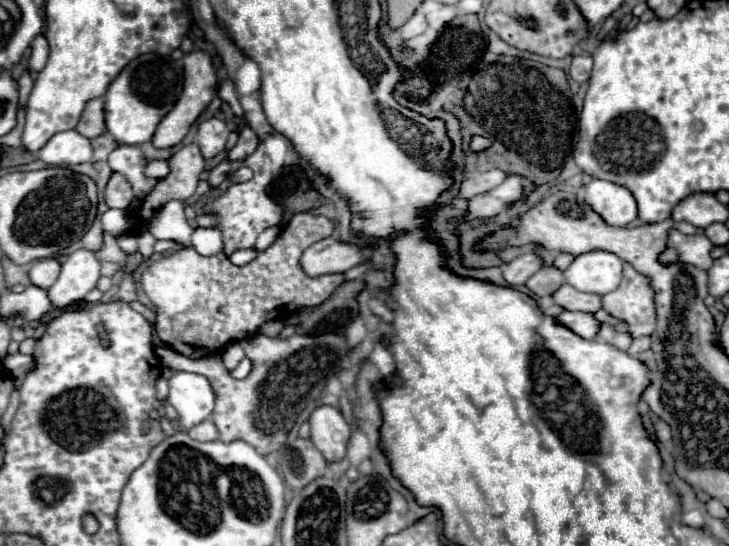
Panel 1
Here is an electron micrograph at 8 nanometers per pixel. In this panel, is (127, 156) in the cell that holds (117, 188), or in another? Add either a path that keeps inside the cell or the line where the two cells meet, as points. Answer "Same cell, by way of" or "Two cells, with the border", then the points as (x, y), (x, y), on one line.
Two cells, with the border (113, 172), (119, 172), (122, 176), (125, 176), (132, 185), (134, 197), (127, 208)

